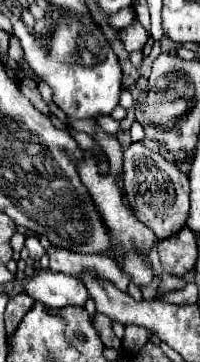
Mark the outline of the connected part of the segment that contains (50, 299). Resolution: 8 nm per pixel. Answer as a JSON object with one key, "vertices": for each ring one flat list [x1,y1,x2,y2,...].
{"vertices":[[41,271,33,279,29,279,25,293,35,301,41,301,49,309,61,309,67,305,83,307,89,297,81,279,53,271]]}

